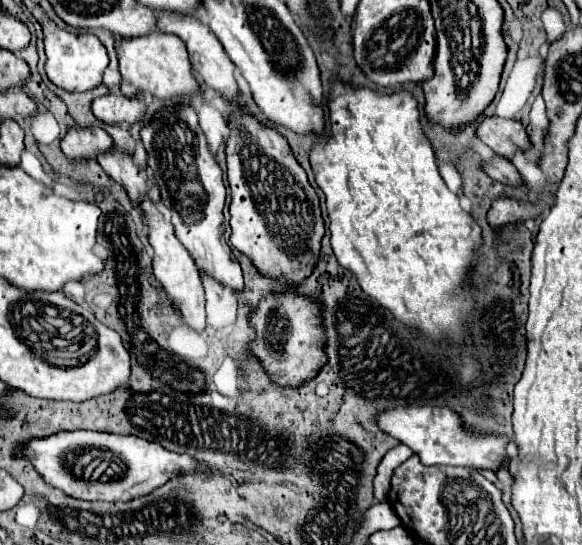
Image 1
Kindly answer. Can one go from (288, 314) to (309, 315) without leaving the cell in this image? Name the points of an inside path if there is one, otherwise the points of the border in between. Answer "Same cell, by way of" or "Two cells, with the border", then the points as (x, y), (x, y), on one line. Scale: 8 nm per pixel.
Same cell, by way of (298, 316)

